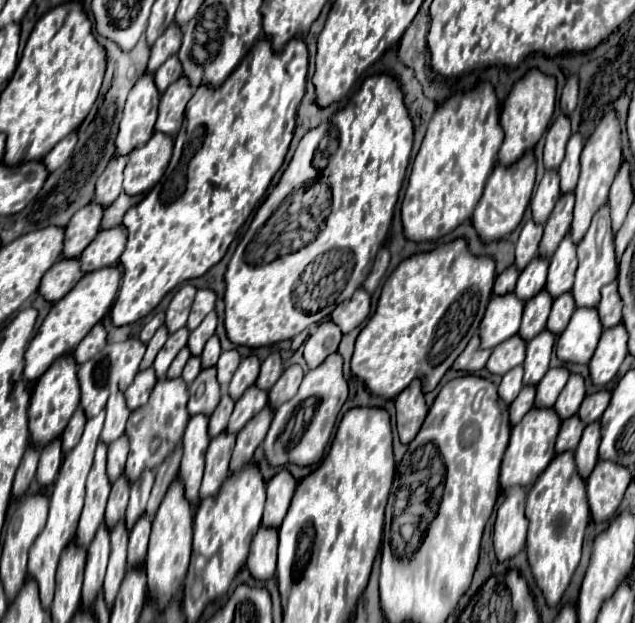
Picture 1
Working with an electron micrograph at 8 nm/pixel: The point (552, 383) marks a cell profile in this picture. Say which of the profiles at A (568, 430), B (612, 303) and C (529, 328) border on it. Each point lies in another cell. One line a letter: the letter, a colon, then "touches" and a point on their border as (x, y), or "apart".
A: apart
B: apart
C: apart

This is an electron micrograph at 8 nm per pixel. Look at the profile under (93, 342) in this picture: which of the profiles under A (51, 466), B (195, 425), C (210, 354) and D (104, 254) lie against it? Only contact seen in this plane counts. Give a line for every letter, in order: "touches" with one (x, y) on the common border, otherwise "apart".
A: apart
B: apart
C: apart
D: apart

